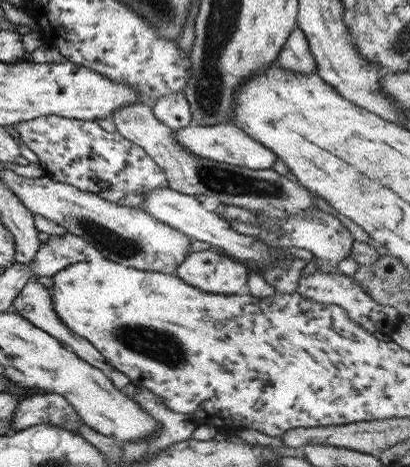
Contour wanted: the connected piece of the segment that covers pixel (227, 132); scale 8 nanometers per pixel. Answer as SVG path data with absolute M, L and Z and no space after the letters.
M230 123L216 124L211 126L188 125L172 132L173 138L189 153L197 157L205 157L222 163L228 163L253 170L271 168L277 160L276 155L266 147L248 137L241 129Z

